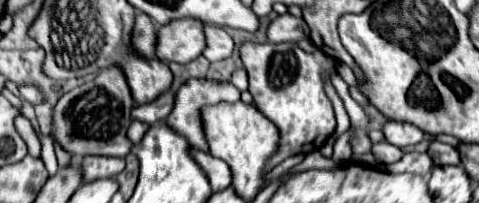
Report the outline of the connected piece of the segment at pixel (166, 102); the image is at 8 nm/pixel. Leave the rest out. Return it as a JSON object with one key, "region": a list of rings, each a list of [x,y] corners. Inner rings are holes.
{"region":[[[164,92],[162,96],[158,96],[158,100],[150,102],[150,104],[138,104],[132,108],[132,118],[142,120],[146,124],[154,124],[158,120],[164,120],[170,110],[174,108],[174,94],[172,92]]]}

